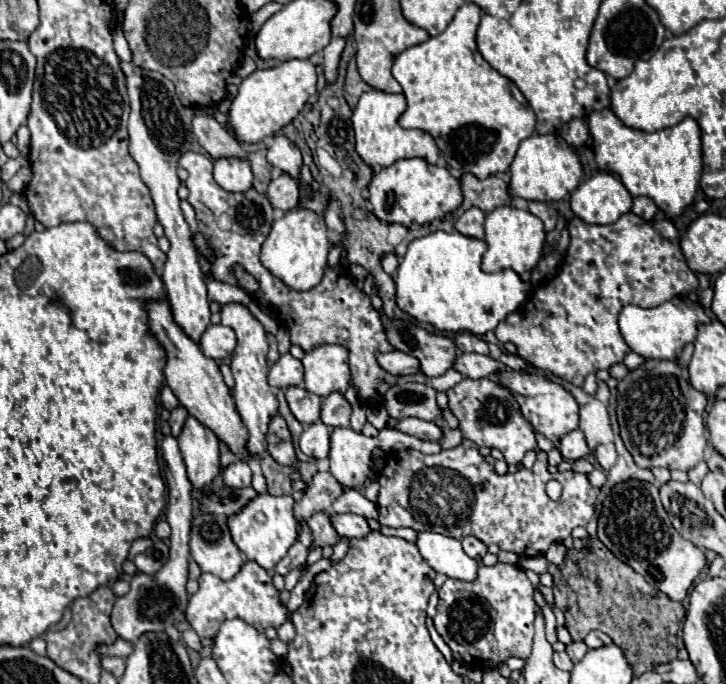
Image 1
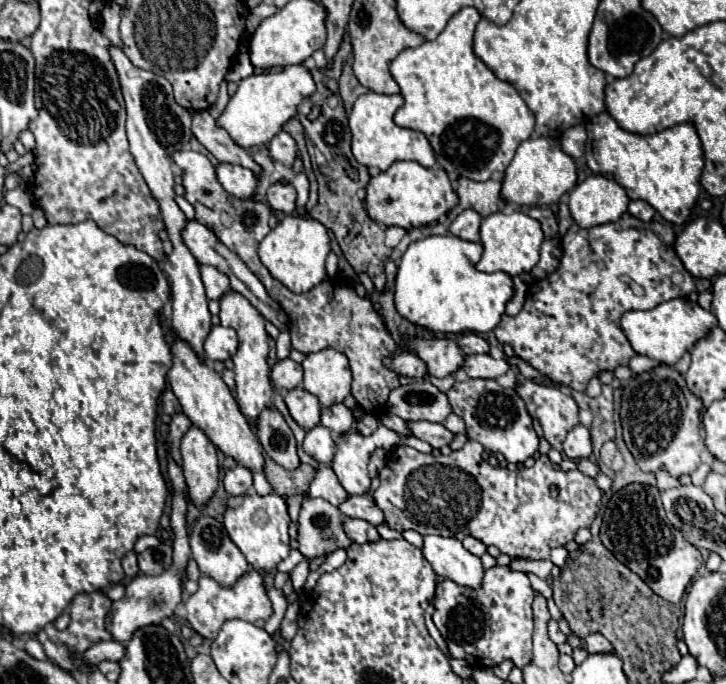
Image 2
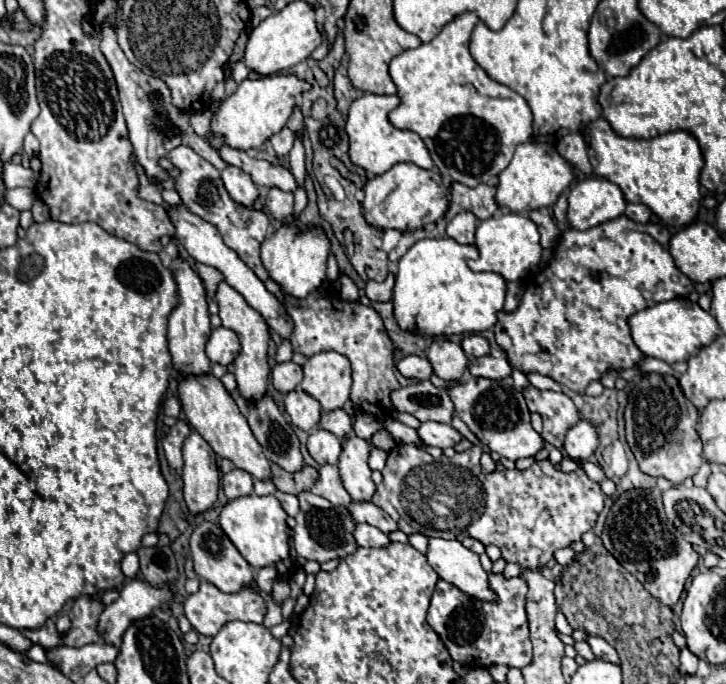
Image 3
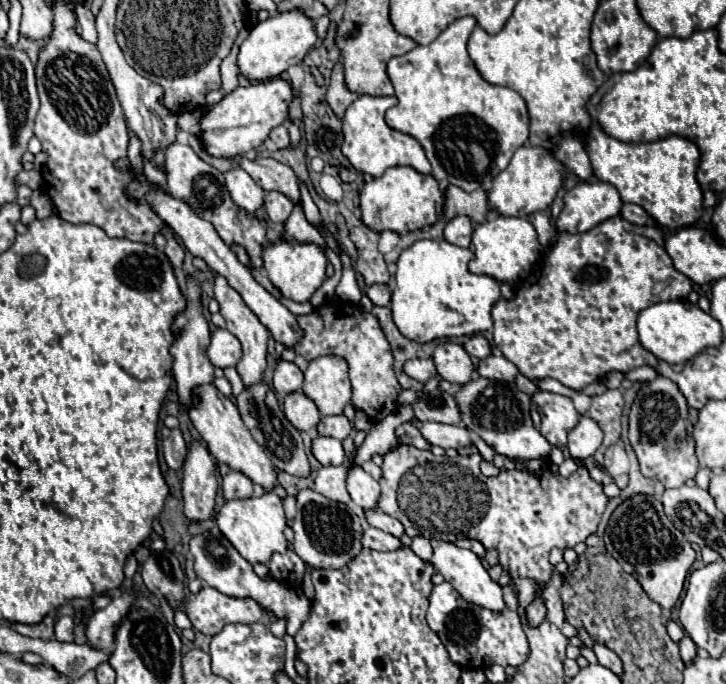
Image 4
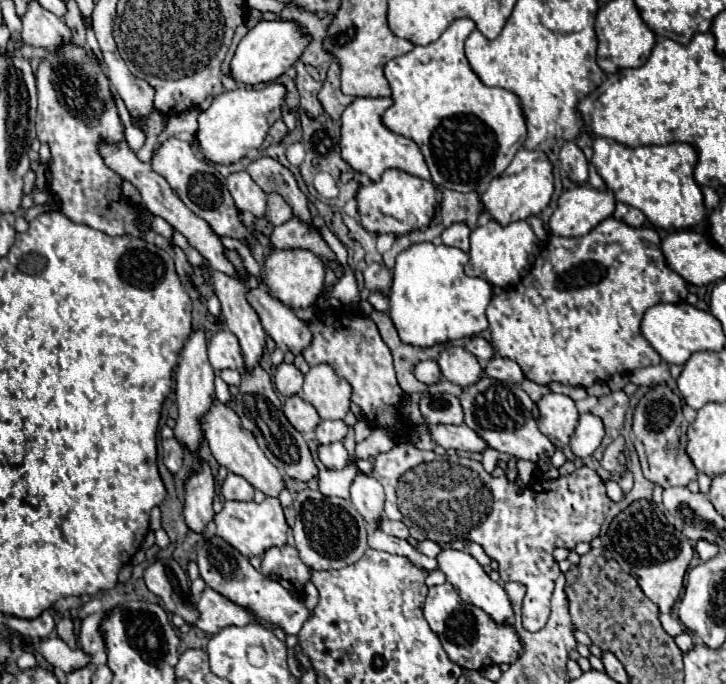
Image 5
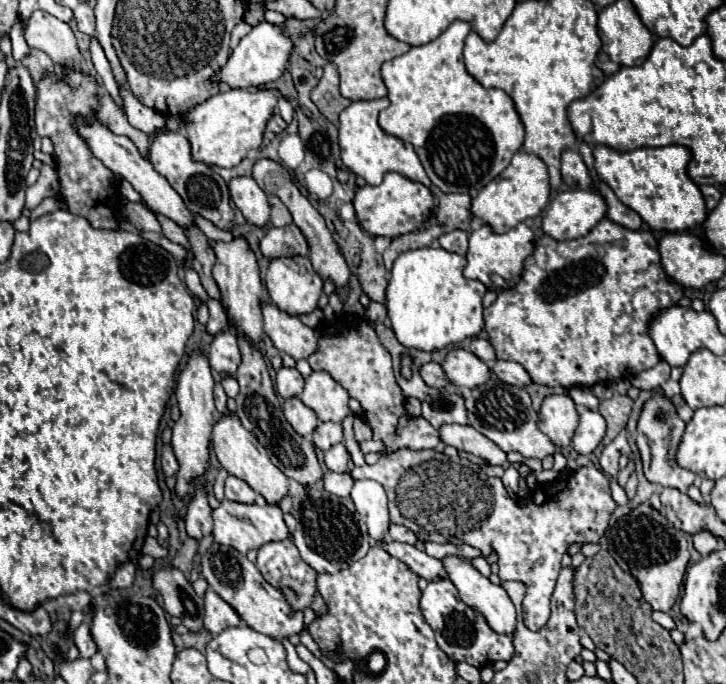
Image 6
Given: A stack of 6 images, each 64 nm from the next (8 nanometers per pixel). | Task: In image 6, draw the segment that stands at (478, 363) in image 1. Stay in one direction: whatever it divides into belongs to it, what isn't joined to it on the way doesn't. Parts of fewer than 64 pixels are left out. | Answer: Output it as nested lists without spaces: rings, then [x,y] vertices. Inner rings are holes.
[[[496,360],[492,364],[492,372],[504,380],[506,384],[512,384],[512,386],[518,386],[518,388],[524,388],[528,384],[532,384],[528,372],[518,364],[518,362],[510,362],[510,360]]]

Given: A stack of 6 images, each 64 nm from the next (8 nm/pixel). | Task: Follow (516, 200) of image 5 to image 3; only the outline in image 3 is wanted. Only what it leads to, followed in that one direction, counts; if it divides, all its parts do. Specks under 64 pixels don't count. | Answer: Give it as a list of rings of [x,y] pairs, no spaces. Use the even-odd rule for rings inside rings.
[[[530,140],[516,148],[508,168],[498,174],[496,204],[510,208],[510,212],[514,214],[526,214],[528,210],[548,208],[558,200],[560,192],[568,188],[570,182],[572,182],[572,168],[556,152],[556,148],[552,144],[540,144]]]

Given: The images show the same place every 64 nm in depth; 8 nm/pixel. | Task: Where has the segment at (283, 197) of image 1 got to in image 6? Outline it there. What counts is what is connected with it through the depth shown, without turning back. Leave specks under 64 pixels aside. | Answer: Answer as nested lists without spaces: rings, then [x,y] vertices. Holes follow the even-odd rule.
[[[268,196],[268,202],[270,202],[270,208],[272,208],[272,226],[288,226],[292,224],[292,216],[288,212],[288,208],[280,202],[280,198],[276,196]]]

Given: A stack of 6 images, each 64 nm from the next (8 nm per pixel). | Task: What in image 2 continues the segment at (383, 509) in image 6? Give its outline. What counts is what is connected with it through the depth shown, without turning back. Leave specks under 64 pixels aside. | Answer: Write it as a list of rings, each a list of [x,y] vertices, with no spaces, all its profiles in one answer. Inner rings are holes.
[[[380,426],[380,428],[378,428],[372,436],[368,436],[368,438],[366,438],[366,436],[360,436],[356,430],[352,430],[352,432],[342,434],[342,436],[336,440],[338,452],[336,452],[334,460],[332,460],[332,470],[336,472],[340,484],[344,486],[344,490],[346,490],[350,496],[362,496],[362,494],[366,494],[366,492],[370,490],[368,460],[370,460],[372,452],[374,452],[376,448],[394,448],[394,446],[400,446],[400,444],[412,446],[412,448],[416,448],[416,450],[420,450],[420,452],[426,452],[426,454],[432,452],[432,446],[430,446],[428,442],[422,442],[422,440],[418,440],[416,436],[400,436],[400,434],[392,432],[392,430],[388,430],[386,426]]]

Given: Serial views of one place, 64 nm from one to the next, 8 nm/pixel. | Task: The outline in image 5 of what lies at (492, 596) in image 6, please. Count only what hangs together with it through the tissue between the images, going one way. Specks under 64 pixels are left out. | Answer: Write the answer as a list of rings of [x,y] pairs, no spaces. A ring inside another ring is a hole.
[[[444,546],[444,550],[440,552],[440,556],[436,560],[438,560],[440,570],[446,574],[446,580],[456,588],[456,592],[460,594],[464,604],[472,604],[476,608],[482,608],[496,624],[506,624],[514,616],[512,604],[510,604],[504,588],[498,582],[492,582],[490,576],[484,572],[484,568],[468,552],[450,550]]]

